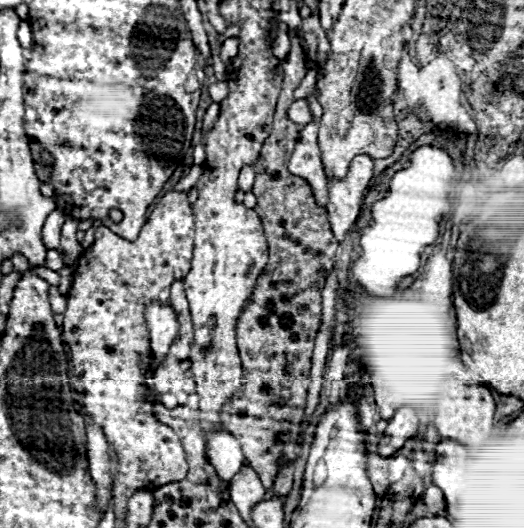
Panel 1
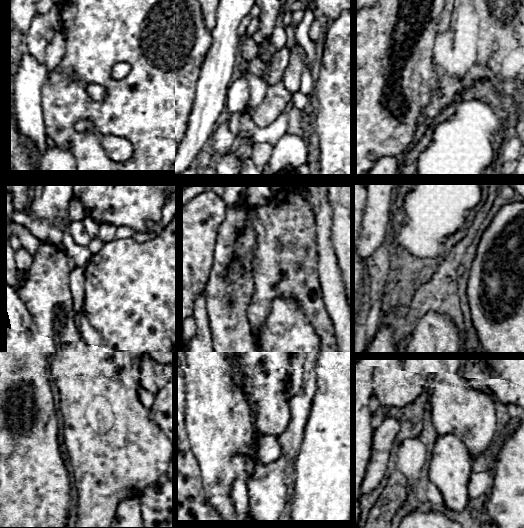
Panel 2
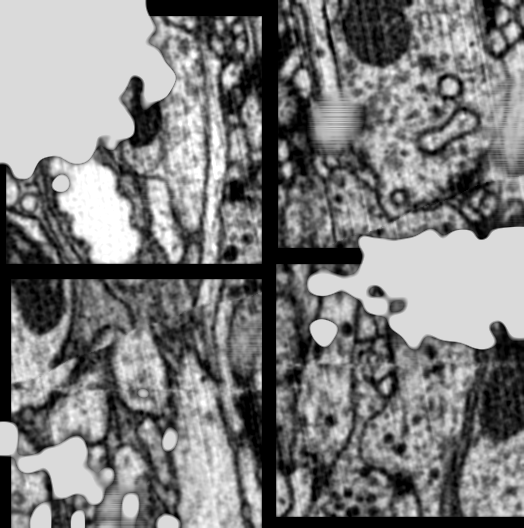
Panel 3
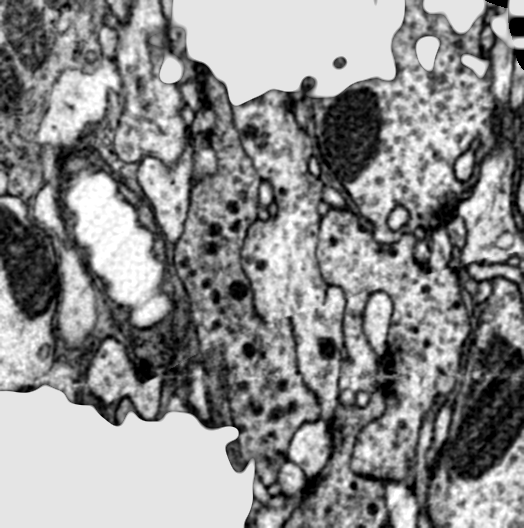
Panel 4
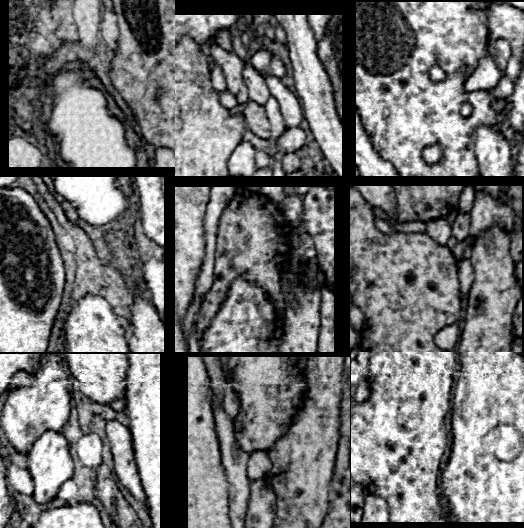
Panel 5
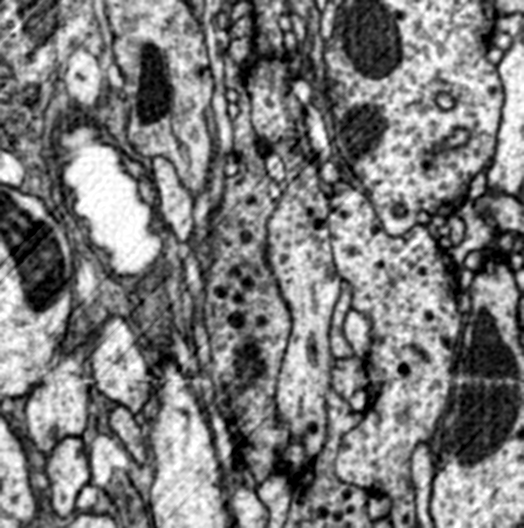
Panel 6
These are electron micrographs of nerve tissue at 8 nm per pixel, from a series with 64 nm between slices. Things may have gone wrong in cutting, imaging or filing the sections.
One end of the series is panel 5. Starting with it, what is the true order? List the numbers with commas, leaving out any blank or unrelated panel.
5, 2, 3, 6, 1, 4

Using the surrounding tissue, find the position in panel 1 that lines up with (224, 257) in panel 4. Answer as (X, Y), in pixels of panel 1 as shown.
(288, 253)

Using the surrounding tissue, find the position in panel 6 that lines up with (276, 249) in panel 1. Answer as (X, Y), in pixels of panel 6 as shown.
(247, 249)

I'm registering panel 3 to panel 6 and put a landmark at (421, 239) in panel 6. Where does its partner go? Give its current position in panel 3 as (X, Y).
(448, 218)

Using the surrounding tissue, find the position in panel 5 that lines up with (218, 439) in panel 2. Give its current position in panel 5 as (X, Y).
(307, 454)

